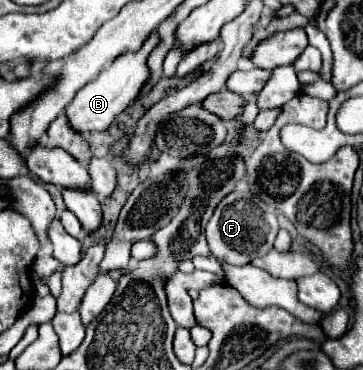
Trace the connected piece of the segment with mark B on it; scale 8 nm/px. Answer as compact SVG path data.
M154 33L150 35L150 39L146 39L140 51L120 55L118 59L114 59L112 65L104 67L96 79L92 79L82 89L78 89L76 97L66 107L66 119L76 133L82 135L90 131L106 131L110 123L138 97L138 91L142 89L142 83L146 83L146 75L148 75L146 55L150 55L150 51L156 45L158 45L158 35Z

